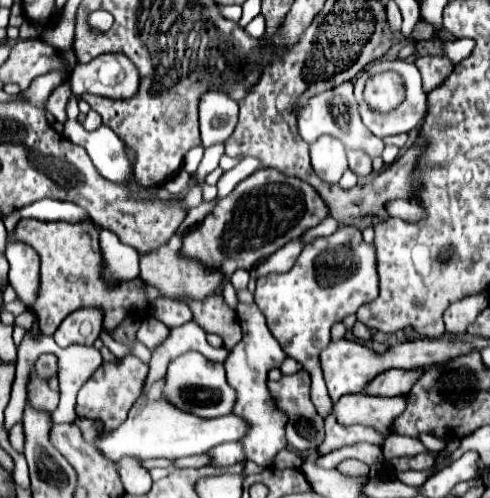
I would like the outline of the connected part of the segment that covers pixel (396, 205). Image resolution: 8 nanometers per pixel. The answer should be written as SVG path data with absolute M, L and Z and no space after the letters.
M392 199L390 203L386 203L386 213L406 221L419 221L426 216L422 207L404 199Z

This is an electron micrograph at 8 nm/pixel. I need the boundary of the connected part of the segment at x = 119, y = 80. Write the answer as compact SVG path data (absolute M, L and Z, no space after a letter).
M116 53L116 55L100 55L90 63L76 63L74 71L70 73L70 85L78 97L82 93L94 93L108 99L130 99L138 91L140 77L136 65L126 55Z

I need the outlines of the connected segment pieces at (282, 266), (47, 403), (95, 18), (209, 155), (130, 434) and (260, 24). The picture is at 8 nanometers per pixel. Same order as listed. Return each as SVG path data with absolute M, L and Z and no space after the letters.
M302 237L286 243L286 245L280 247L276 253L272 253L272 255L266 257L262 263L258 263L258 265L250 271L250 275L258 279L258 277L264 277L264 275L268 275L268 273L284 273L284 271L288 271L288 269L296 263L302 247L304 247Z
M32 379L28 389L30 389L30 403L34 403L34 407L54 411L54 405L58 405L58 393L54 393L48 387L46 379Z
M92 11L88 15L88 23L92 25L95 23L95 28L101 32L106 32L110 29L112 25L112 15L108 11Z
M222 143L220 145L214 145L214 147L208 147L204 151L204 157L202 157L202 161L200 161L200 165L198 165L196 173L194 173L196 183L204 183L206 175L218 167L218 161L220 161L222 155L224 155L224 145Z
M142 395L130 409L128 419L110 431L108 435L96 439L96 447L110 459L118 461L124 455L132 455L138 459L180 459L188 455L202 455L208 453L212 447L228 441L242 441L248 433L250 425L246 419L230 413L216 419L202 419L188 411L182 411L180 407L172 405L168 399L148 399L148 395Z
M262 15L254 17L248 25L246 25L246 31L252 35L252 37L262 37L266 33L266 21Z

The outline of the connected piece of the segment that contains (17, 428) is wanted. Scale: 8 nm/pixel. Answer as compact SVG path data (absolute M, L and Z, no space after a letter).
M16 423L16 425L10 429L8 439L10 439L10 443L12 443L12 449L14 449L14 451L18 451L18 453L22 453L22 449L24 449L24 433L22 433L22 423Z

